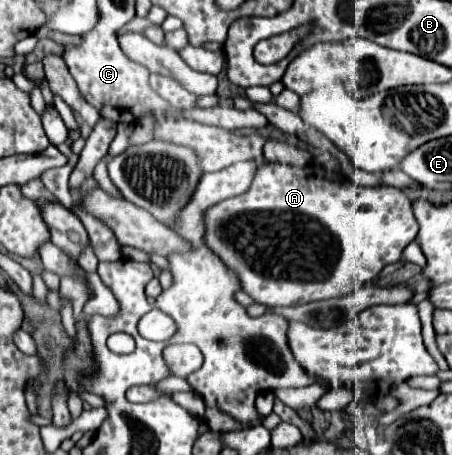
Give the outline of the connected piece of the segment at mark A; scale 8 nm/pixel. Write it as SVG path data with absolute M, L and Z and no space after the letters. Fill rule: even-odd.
M263 161L245 193L225 199L205 211L205 245L237 277L241 291L249 295L247 297L245 293L237 291L237 303L243 307L251 305L253 301L267 307L285 307L341 297L377 277L385 265L401 259L403 249L417 237L419 231L411 211L411 201L405 191L389 185L359 187L345 175L328 175L334 173L337 172L319 165L295 167L277 161Z

